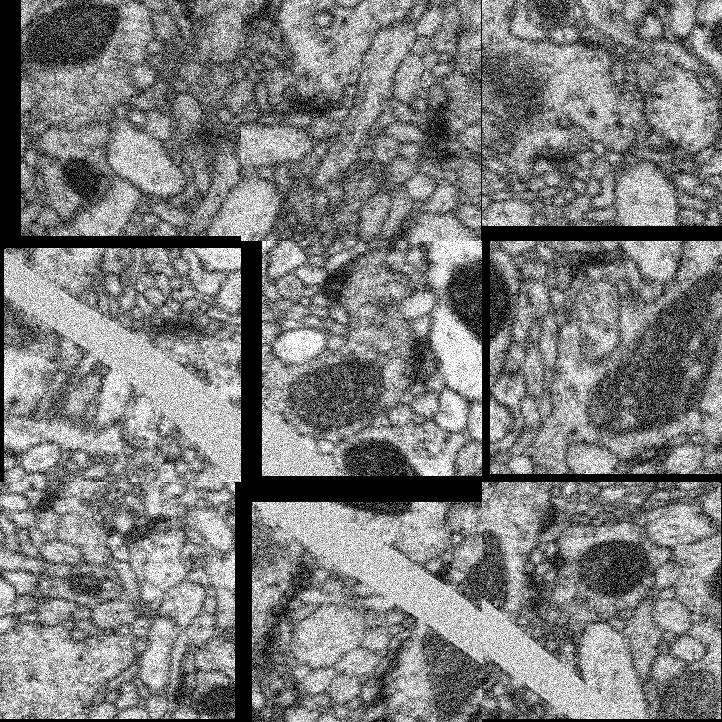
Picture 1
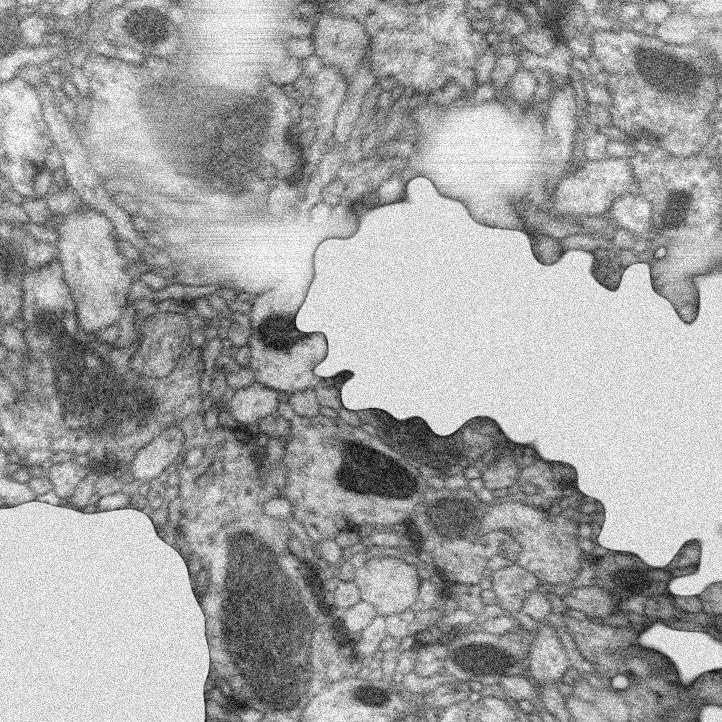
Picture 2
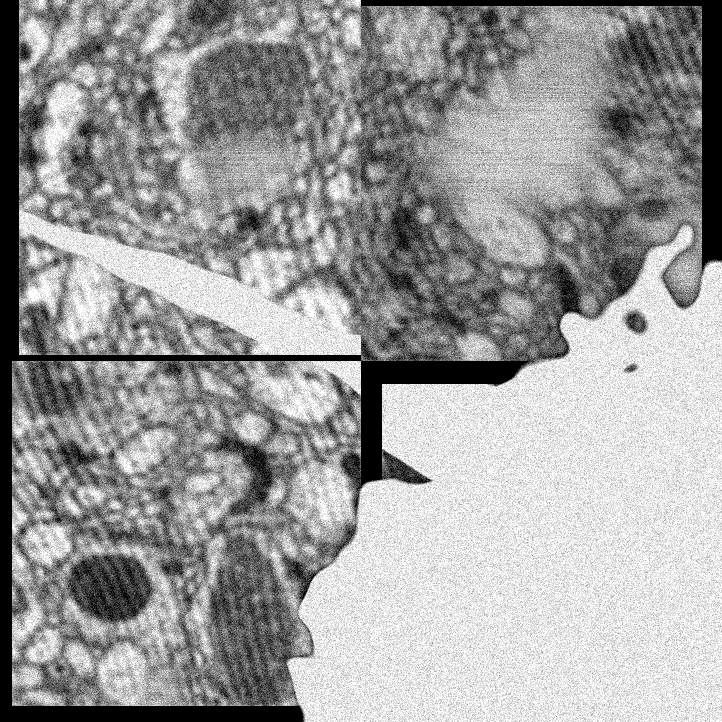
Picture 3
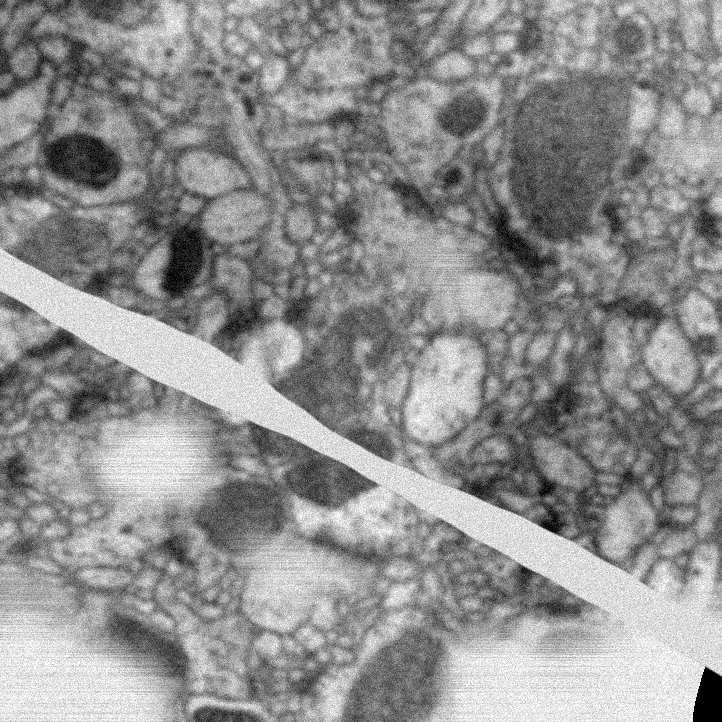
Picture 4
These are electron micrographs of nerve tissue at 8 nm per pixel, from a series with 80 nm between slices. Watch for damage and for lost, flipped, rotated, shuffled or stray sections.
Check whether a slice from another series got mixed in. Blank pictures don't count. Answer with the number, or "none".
none

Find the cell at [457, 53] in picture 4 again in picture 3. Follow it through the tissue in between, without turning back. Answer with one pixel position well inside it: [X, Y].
[355, 29]

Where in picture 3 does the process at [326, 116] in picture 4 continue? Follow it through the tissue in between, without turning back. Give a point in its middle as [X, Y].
[409, 40]

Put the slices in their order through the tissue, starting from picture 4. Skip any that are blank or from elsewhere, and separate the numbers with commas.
4, 3, 2, 1

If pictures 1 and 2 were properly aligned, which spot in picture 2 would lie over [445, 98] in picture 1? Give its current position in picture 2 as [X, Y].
[287, 125]

